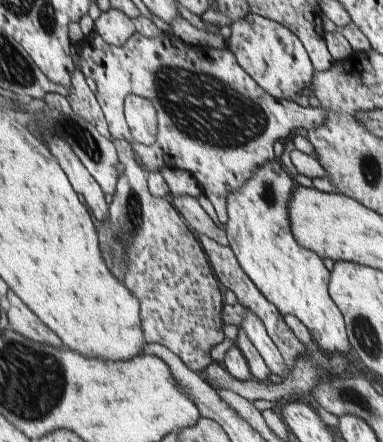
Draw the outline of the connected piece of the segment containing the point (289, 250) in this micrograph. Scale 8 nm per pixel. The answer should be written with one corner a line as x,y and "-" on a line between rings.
275,159
256,169
252,177
246,181
246,185
242,185
238,191
232,191
227,198
227,221
224,223
229,246
234,251
240,266
243,267
244,273
259,287
260,293
284,315
287,313
294,315
300,323
303,323
310,331
312,340
318,345
320,352
326,356
332,353
348,354
351,343
344,317
342,317
343,313
340,313
339,306
331,295
328,295
330,273
324,267
322,257
304,246
292,230
291,207
289,206
294,197
292,187
294,183
290,175
282,169
280,163
276,163

